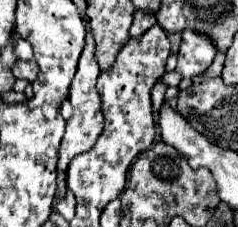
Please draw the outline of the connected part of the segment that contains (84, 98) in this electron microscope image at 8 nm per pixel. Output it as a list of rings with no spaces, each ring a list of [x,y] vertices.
[[[87,29],[87,37],[85,37],[85,49],[79,57],[79,67],[75,73],[75,79],[71,83],[71,91],[69,91],[69,101],[73,105],[73,117],[67,121],[67,131],[65,137],[61,141],[61,149],[59,149],[59,163],[57,163],[57,195],[63,197],[67,191],[67,183],[65,183],[65,171],[69,161],[79,155],[81,151],[87,151],[89,147],[93,147],[93,143],[97,141],[97,137],[103,131],[103,111],[101,111],[101,97],[95,89],[97,77],[99,77],[99,65],[95,61],[95,41],[93,41],[93,33]]]

